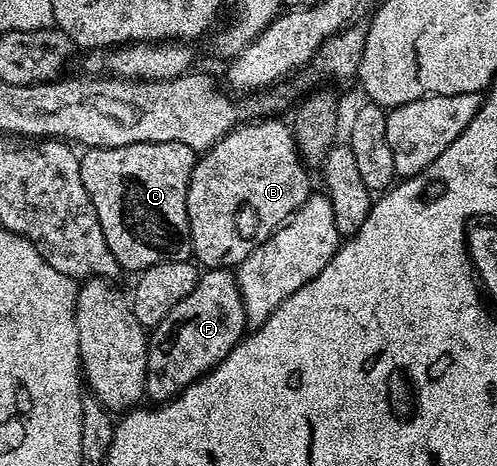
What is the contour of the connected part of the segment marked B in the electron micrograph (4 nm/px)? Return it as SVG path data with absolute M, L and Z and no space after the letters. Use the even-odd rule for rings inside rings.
M262 118L257 122L246 122L234 129L220 142L216 142L213 148L201 153L197 157L194 169L192 170L192 178L188 186L188 222L190 223L190 233L192 234L192 246L194 247L193 259L197 261L203 269L209 270L212 268L224 268L227 270L233 269L235 266L244 262L244 258L248 258L248 254L252 254L252 250L256 250L256 246L260 246L273 232L282 227L287 220L293 216L294 211L304 203L312 194L310 188L310 176L302 159L298 157L298 147L294 141L294 133L291 125L286 124L282 120L274 120L278 118Z

